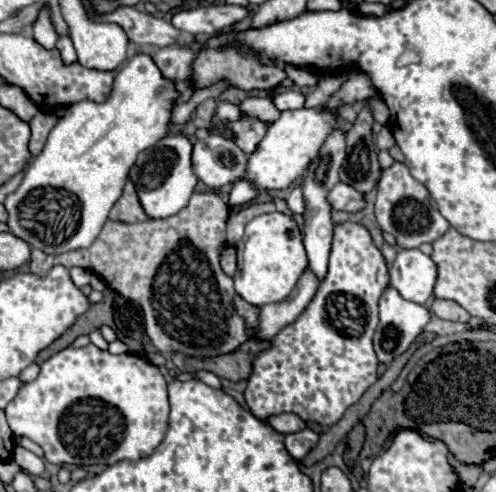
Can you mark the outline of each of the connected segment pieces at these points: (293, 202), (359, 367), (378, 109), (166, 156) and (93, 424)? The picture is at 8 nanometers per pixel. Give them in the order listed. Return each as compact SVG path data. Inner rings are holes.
M298 186L298 188L294 188L294 190L290 192L290 196L286 198L286 204L288 204L288 208L290 208L290 212L292 212L292 214L302 214L302 212L304 212L302 186Z
M342 222L334 230L334 242L330 252L328 276L320 282L314 300L308 304L306 312L290 326L286 326L274 340L272 348L260 352L254 358L252 376L248 378L248 388L244 398L252 414L260 420L266 416L292 412L302 420L312 420L322 426L336 424L346 408L356 404L360 396L376 382L378 358L372 348L372 336L378 326L378 300L388 286L388 266L382 252L374 246L366 226L358 222Z
M374 100L370 106L372 106L372 112L374 112L374 120L386 126L386 124L388 124L388 120L390 120L390 112L388 112L388 106L386 106L384 102L378 102L378 100Z
M172 134L158 140L158 144L138 156L136 164L130 170L130 180L138 192L144 212L150 218L174 216L188 204L198 184L198 178L192 170L192 148L192 142L184 134Z
M94 344L86 348L64 348L40 366L40 376L24 384L22 392L6 406L6 418L16 436L28 436L42 446L52 464L116 464L120 460L140 460L150 456L166 434L168 392L160 370L142 356L98 352Z

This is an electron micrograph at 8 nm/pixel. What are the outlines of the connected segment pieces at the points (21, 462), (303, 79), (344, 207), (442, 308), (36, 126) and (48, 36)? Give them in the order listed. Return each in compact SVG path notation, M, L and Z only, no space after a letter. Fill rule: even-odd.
M20 446L14 448L14 462L16 462L22 470L30 472L32 476L42 476L42 474L44 474L44 460L38 458L36 454L20 448Z
M288 64L284 68L286 76L296 84L296 86L314 86L318 82L318 74L314 74L310 68L298 68L298 66L292 66Z
M342 182L330 190L328 200L334 210L342 210L342 212L360 212L366 208L364 194L360 194L350 184L342 184Z
M434 300L432 302L432 312L442 320L458 320L458 322L468 322L470 320L470 314L452 300Z
M38 114L36 118L30 120L31 138L28 150L32 156L38 156L43 150L48 134L56 124L56 116L54 114Z
M44 6L44 8L40 10L40 14L38 14L38 18L36 18L34 26L32 26L32 38L34 38L40 46L44 46L46 50L52 50L52 48L56 46L56 42L58 42L58 32L56 32L56 28L54 28L54 24L52 24L50 8L48 8L48 6Z

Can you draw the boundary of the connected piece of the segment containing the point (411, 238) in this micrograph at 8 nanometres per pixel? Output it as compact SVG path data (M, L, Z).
M394 162L390 168L382 172L374 210L378 226L384 232L394 234L400 248L418 248L424 242L434 242L440 236L444 236L446 230L450 228L448 220L438 212L438 206L430 198L428 190L420 182L416 182L408 172L408 168L400 162Z

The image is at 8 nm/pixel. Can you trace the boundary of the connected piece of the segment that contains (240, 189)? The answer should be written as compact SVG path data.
M240 180L238 184L232 186L228 204L230 204L230 206L242 206L242 204L252 202L258 194L260 194L260 190L258 190L252 182L248 182L248 180Z

